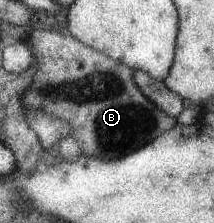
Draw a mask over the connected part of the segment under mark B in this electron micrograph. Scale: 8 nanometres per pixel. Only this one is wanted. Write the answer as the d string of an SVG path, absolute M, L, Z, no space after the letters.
M35 26L31 32L29 43L35 50L38 69L37 76L33 76L37 79L29 88L29 93L22 97L25 107L30 106L32 109L42 110L52 119L61 119L63 124L73 126L75 128L73 136L81 142L81 150L85 154L97 154L101 158L115 158L145 146L177 124L176 117L161 110L141 90L134 77L135 69L82 43L67 31L59 27L39 29L38 26Z

